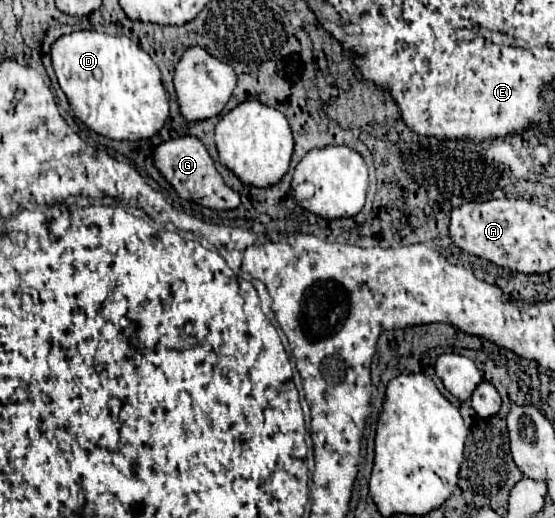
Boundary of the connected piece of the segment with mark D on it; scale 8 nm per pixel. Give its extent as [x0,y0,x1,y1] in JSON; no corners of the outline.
[51,31,169,141]

